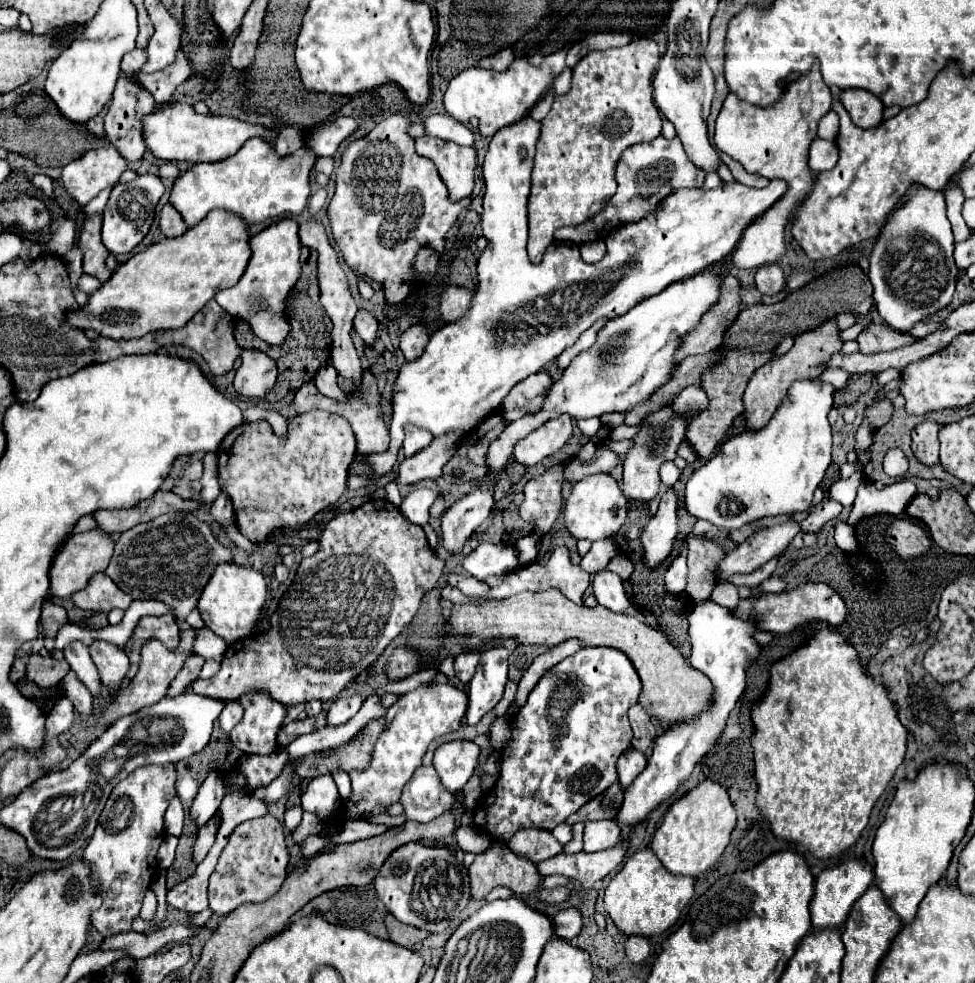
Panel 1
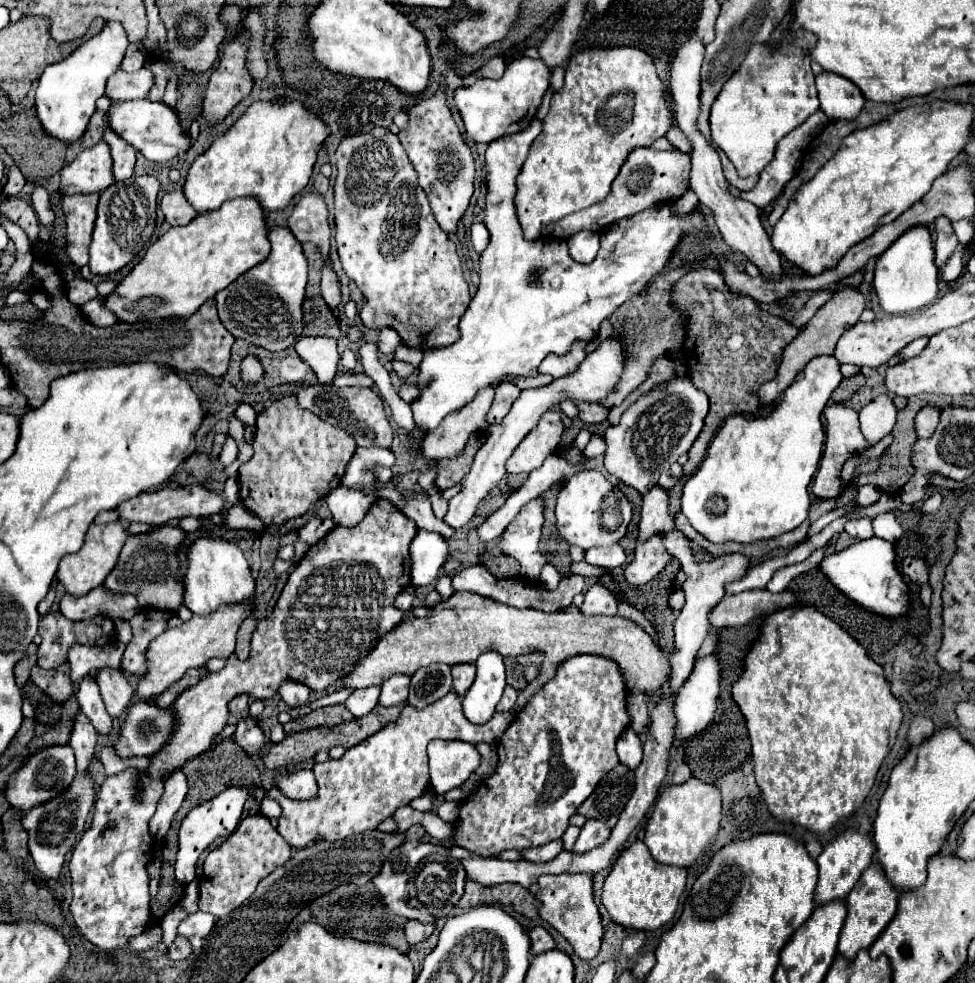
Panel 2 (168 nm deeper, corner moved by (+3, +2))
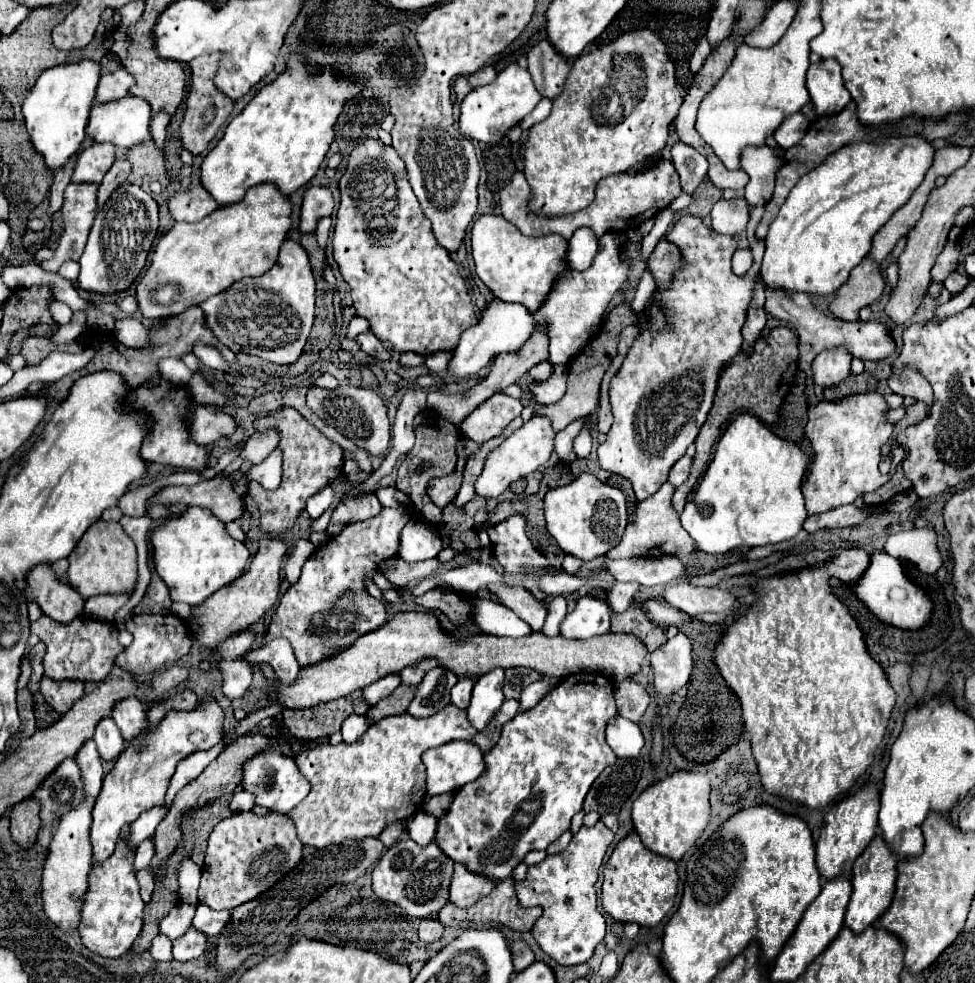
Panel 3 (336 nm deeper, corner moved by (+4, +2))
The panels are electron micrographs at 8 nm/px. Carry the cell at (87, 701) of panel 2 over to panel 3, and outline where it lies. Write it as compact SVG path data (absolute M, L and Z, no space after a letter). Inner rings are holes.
M103 717L97 723L93 739L95 739L97 749L101 753L101 759L105 759L105 761L117 759L125 749L125 739L121 737L121 733L119 733L119 729L111 717Z

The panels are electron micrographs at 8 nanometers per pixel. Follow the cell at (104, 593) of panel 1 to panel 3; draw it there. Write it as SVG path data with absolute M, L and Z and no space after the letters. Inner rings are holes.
M35 567L35 571L27 575L27 583L31 589L25 591L25 597L35 599L51 619L71 623L75 617L83 615L85 599L69 585L57 581L51 567Z

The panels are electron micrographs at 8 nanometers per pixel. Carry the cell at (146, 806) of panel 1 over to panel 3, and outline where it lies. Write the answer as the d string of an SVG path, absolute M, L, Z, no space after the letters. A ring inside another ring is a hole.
M131 823L123 827L113 855L103 863L93 863L87 879L87 893L81 905L81 921L77 925L77 931L85 947L89 947L91 951L103 957L113 957L113 959L121 957L131 949L143 925L145 903L139 895L137 871L133 867L135 849L129 843L129 835L131 835Z

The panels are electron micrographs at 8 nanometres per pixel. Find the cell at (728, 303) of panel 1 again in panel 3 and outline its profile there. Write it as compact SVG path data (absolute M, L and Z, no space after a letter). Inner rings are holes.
M623 301L621 305L613 307L599 331L599 335L595 335L587 347L577 355L575 361L569 363L569 375L567 375L567 393L561 401L553 403L553 405L547 405L543 407L537 415L547 415L553 423L553 429L555 431L561 431L565 429L571 421L575 419L581 419L581 417L587 417L591 415L597 405L599 405L599 395L601 395L601 381L603 381L603 375L605 371L609 369L613 357L617 355L617 347L619 347L619 333L629 327L629 325L637 325L639 323L639 315L637 311L631 307L629 301Z

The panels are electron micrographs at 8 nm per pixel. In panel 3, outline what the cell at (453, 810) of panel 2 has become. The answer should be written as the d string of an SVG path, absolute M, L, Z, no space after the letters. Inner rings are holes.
M419 811L413 817L409 817L405 823L407 823L407 831L409 831L411 839L415 839L415 843L429 845L433 841L435 829L437 829L437 817L435 815Z

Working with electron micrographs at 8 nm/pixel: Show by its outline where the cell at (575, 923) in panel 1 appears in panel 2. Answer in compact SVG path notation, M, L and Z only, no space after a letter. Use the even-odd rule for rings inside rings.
M534 927L528 935L532 937L532 955L540 955L544 951L554 949L554 939L544 927Z

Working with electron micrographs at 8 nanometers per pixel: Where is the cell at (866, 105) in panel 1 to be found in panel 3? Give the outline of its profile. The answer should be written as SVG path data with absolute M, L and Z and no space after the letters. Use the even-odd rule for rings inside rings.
M821 59L807 71L807 89L815 105L815 115L837 115L851 101L851 95L843 83L839 63Z

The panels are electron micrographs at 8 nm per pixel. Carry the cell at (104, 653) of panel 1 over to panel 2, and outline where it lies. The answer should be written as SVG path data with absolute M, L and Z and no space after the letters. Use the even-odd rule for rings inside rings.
M102 669L98 673L96 683L100 687L100 695L104 699L106 711L112 717L120 719L126 713L126 709L130 707L132 697L134 697L130 683L126 681L122 671L118 671L118 669Z

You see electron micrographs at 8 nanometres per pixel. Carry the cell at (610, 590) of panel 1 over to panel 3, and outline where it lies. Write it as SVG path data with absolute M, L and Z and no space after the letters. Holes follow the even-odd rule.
M585 595L561 623L561 635L567 639L589 639L605 635L611 627L611 609L605 601Z

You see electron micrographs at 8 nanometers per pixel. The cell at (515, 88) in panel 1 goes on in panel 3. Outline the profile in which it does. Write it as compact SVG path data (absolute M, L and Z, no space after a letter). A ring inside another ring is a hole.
M511 63L507 69L503 69L497 79L489 85L473 89L461 103L461 117L459 117L459 127L461 133L469 139L481 141L481 143L497 143L501 141L509 129L513 129L517 123L521 123L539 103L541 95L533 83L531 73L517 65Z

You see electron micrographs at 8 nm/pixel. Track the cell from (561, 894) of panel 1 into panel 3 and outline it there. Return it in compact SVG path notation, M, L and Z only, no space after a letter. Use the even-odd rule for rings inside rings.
M599 819L593 827L581 827L563 853L531 865L525 881L515 883L517 897L523 907L543 907L543 915L533 927L533 937L539 941L541 949L561 965L579 965L589 961L595 947L605 937L607 925L605 917L597 909L595 883L611 841L613 833Z

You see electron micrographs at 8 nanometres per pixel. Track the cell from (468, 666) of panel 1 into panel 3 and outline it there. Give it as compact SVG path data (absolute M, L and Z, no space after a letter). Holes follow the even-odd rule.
M469 677L459 679L455 683L455 687L451 689L451 703L459 705L461 709L467 709L469 699L471 699L471 689L473 689L473 679L469 679Z

